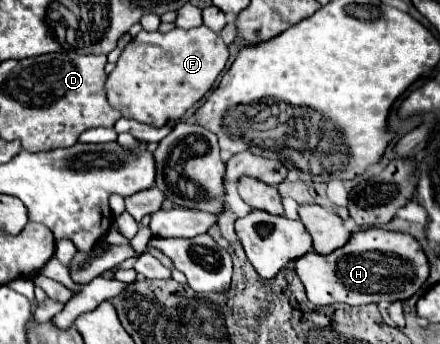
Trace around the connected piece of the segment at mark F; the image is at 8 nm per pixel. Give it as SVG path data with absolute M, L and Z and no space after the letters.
M206 26L170 32L142 30L128 42L116 68L106 80L108 102L122 112L122 116L136 118L138 122L164 126L178 122L216 82L218 74L228 62L228 46L222 36Z

